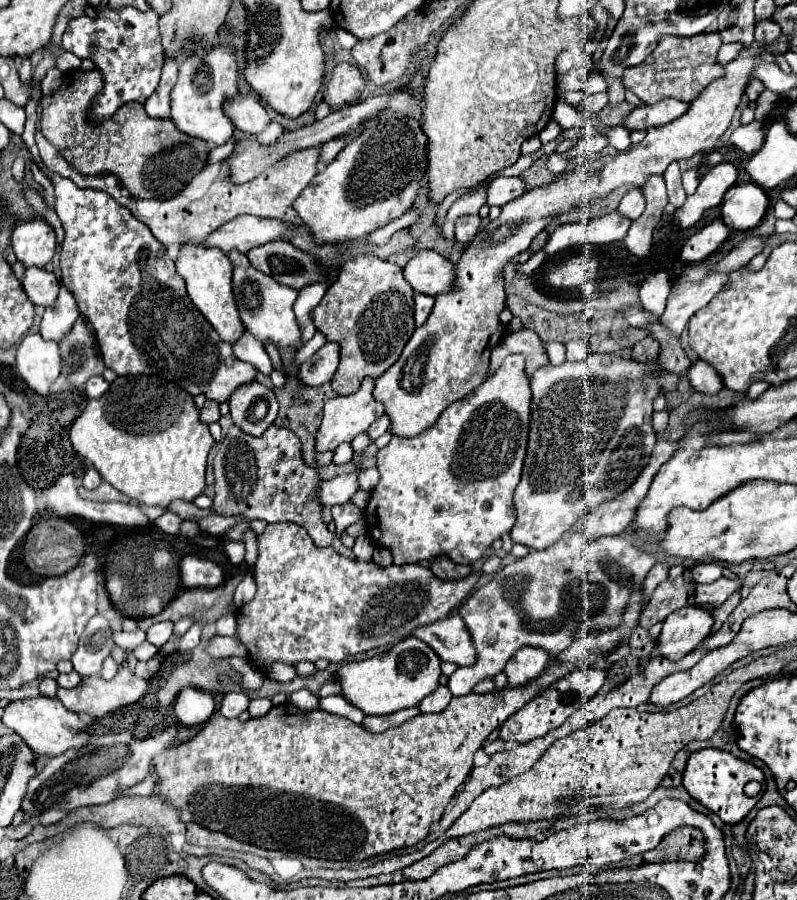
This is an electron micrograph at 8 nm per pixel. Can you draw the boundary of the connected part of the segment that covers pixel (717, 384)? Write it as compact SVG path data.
M697 360L689 366L687 380L691 382L691 386L697 392L705 392L705 394L717 394L723 388L723 382L721 382L719 374L703 360Z

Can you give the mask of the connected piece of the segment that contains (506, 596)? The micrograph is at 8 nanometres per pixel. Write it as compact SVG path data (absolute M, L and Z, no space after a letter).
M579 520L553 546L545 550L531 550L525 558L515 560L513 564L507 564L495 574L491 582L481 586L459 608L459 614L465 620L477 648L477 664L469 668L459 668L449 676L447 686L451 694L465 696L473 690L473 686L479 680L495 678L497 672L503 670L507 660L521 646L541 646L549 650L551 656L555 656L573 642L573 634L577 632L577 626L581 626L581 622L585 622L585 626L595 626L601 632L615 628L621 622L621 614L625 612L625 606L633 588L639 588L643 584L655 560L657 558L653 554L639 550L633 542L621 536L603 536L597 540L589 540L583 530L583 520Z

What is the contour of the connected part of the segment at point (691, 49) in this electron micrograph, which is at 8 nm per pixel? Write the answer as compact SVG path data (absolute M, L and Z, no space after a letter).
M717 32L689 37L665 35L658 42L657 48L645 58L645 62L625 70L621 82L625 90L631 90L645 104L655 104L663 98L677 98L677 100L691 102L693 98L697 98L697 94L701 94L701 90L713 78L721 76L723 66L715 62L721 44L723 42Z

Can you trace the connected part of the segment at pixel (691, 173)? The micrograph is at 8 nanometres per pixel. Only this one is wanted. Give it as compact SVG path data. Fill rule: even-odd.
M691 168L687 172L683 172L683 188L687 194L693 194L699 186L699 176L697 176L697 168Z

